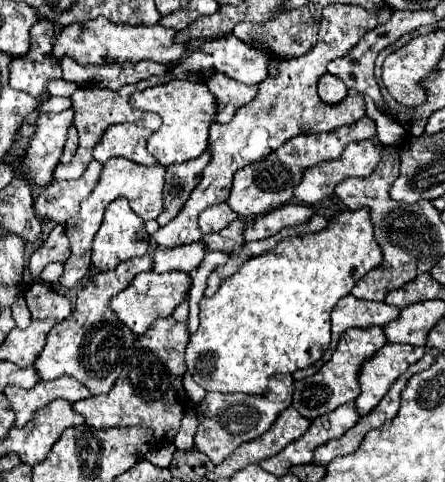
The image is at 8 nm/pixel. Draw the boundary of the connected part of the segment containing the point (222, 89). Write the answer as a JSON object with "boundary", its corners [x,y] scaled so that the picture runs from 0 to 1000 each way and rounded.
{"boundary":[[[481,154],[463,174],[481,195],[485,220],[490,220],[476,253],[517,253],[530,228],[566,212],[580,191],[575,178],[548,178],[539,170],[521,170],[521,162],[503,154]]]}

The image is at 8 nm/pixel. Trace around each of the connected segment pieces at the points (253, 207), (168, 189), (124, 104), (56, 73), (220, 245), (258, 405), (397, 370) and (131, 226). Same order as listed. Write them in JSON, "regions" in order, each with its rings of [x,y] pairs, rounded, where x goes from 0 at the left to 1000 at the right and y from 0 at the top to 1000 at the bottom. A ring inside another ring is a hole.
{"regions":[[[[818,241],[787,261],[764,261],[746,274],[733,274],[733,278],[665,282],[665,286],[647,290],[638,303],[629,303],[625,311],[616,311],[611,320],[602,320],[593,332],[557,340],[526,361],[512,427],[535,448],[548,448],[548,452],[602,444],[607,436],[616,436],[616,432],[656,415],[656,394],[661,394],[665,378],[674,378],[679,353],[688,353],[688,349],[697,349],[715,336],[728,336],[728,332],[755,332],[769,320],[773,303],[782,303],[787,295],[831,290],[831,286],[840,286],[840,278],[845,278],[840,249]]],[[[463,311],[449,328],[431,336],[387,340],[373,344],[373,382],[369,382],[369,436],[351,461],[360,469],[373,469],[382,456],[396,452],[396,444],[409,436],[413,419],[427,411],[431,394],[454,369],[454,353],[472,336],[472,315]]],[[[342,162],[324,166],[324,170],[310,170],[310,174],[288,174],[288,178],[274,178],[265,191],[256,187],[243,187],[243,183],[175,183],[157,207],[162,207],[162,224],[171,232],[171,266],[175,266],[175,278],[180,278],[180,303],[175,303],[175,315],[171,324],[162,328],[157,340],[130,340],[126,353],[121,353],[121,369],[126,373],[153,373],[153,369],[180,369],[189,361],[189,353],[198,349],[198,340],[207,336],[207,311],[220,303],[220,295],[229,290],[229,278],[238,274],[243,261],[252,257],[270,257],[270,253],[301,253],[301,257],[315,257],[315,261],[328,261],[337,270],[355,270],[364,249],[355,237],[337,237],[337,232],[319,232],[319,228],[301,228],[292,220],[292,199],[306,191],[306,187],[319,187],[319,183],[333,183],[333,178],[346,178]]],[[[90,37],[67,62],[67,104],[22,129],[22,178],[72,195],[76,203],[108,207],[103,174],[121,162],[139,162],[135,124],[117,112],[121,50]]],[[[530,452],[512,469],[512,477],[499,477],[494,485],[463,485],[454,498],[463,502],[467,519],[494,519],[494,523],[521,527],[535,510],[548,506],[548,490],[544,490],[548,473],[553,473],[553,461],[539,456],[539,452]]],[[[625,776],[607,784],[607,797],[584,822],[553,817],[467,817],[463,830],[440,842],[445,896],[440,896],[440,934],[463,942],[485,967],[499,963],[512,946],[526,942],[535,925],[584,909],[625,867],[625,859],[656,838],[661,788],[652,776]]],[[[872,714],[818,768],[809,768],[809,822],[800,842],[809,863],[822,863],[876,809],[890,784],[912,772],[912,763],[939,751],[957,730],[957,718],[917,718],[917,714]]],[[[283,411],[256,415],[238,432],[234,461],[229,461],[229,469],[211,494],[207,548],[220,560],[256,560],[279,539],[292,539],[301,531],[324,531],[328,519],[333,519],[333,481],[324,473],[324,461],[315,461],[315,452],[306,452],[306,444],[297,444]]]]}

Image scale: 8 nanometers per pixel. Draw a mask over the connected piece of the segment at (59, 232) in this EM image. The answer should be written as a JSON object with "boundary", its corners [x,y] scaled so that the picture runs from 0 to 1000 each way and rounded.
{"boundary":[[[126,469],[108,494],[90,506],[90,515],[72,527],[67,544],[63,544],[63,560],[76,577],[90,573],[94,556],[103,548],[117,548],[117,544],[148,544],[153,539],[153,527],[157,527],[157,502],[144,485],[144,469]]]}

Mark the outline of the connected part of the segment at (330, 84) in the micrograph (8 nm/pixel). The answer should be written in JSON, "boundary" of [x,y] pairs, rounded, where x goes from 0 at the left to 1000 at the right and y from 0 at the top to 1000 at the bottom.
{"boundary":[[[728,154],[715,170],[715,195],[733,216],[760,216],[778,203],[782,183],[764,162],[755,162],[746,154]]]}

